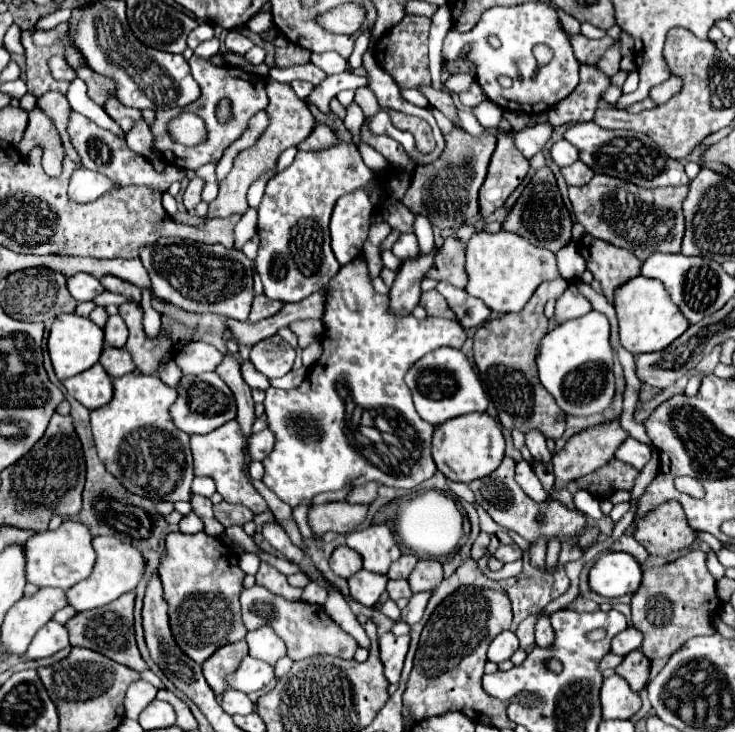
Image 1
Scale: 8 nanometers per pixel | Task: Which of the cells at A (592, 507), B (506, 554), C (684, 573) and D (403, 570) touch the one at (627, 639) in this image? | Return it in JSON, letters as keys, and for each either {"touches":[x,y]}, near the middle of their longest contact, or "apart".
{"A":"apart","B":"apart","C":{"touches":[641,634]},"D":"apart"}

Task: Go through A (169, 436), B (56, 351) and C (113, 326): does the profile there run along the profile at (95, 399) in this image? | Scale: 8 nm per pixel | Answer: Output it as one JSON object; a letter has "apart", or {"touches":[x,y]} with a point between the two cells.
{"A":{"touches":[111,397]},"B":{"touches":[80,372]},"C":"apart"}

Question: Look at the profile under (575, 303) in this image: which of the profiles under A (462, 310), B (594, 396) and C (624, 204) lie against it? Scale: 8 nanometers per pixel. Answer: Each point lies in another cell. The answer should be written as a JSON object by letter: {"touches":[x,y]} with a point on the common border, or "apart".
{"A":"apart","B":{"touches":[575,318]},"C":"apart"}

